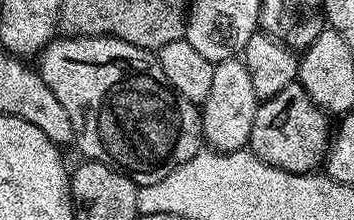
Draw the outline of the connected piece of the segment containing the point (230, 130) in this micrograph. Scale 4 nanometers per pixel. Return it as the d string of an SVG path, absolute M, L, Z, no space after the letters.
M230 58L215 64L214 77L210 80L210 93L202 104L200 113L203 142L213 151L245 150L257 106L254 84L250 82L250 73L246 73L243 58Z

